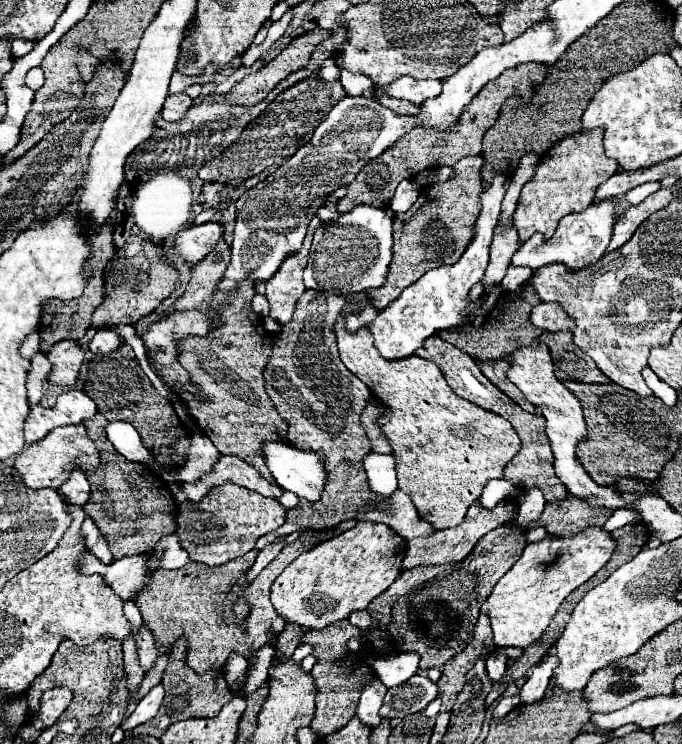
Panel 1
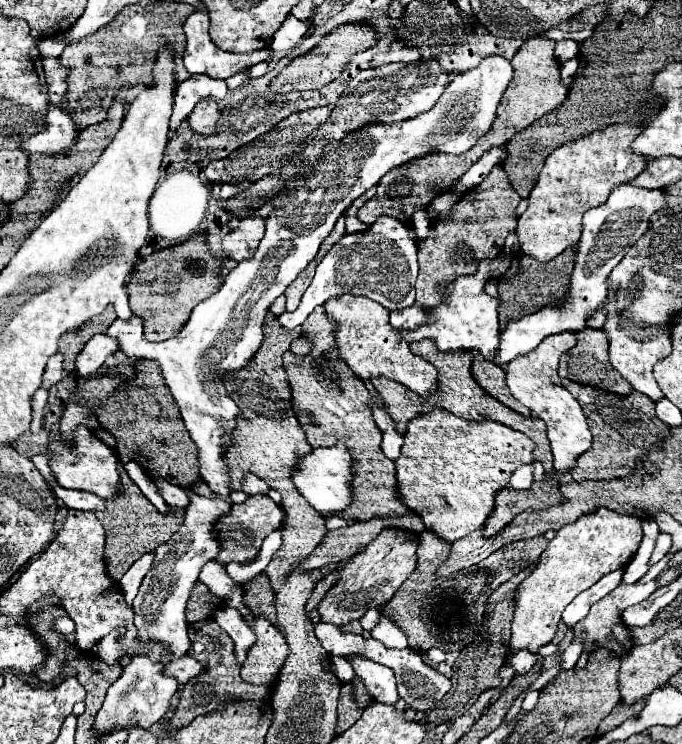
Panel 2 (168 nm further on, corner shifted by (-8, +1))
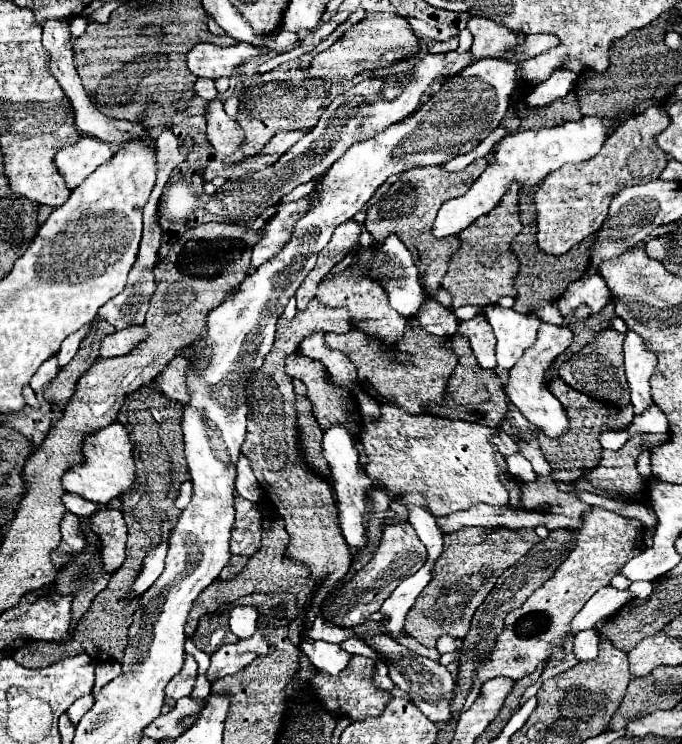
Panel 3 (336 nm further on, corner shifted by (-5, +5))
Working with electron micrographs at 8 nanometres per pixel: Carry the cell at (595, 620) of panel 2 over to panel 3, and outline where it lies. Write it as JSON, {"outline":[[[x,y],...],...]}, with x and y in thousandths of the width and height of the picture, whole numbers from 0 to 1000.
{"outline":[[[928,781],[922,794],[931,805],[946,805],[955,800],[955,792],[957,792],[957,784],[955,781]]]}

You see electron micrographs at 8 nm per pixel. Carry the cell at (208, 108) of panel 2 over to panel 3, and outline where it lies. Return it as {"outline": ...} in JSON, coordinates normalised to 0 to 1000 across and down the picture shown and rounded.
{"outline":[[[312,133],[301,144],[301,163],[304,190],[327,208],[339,208],[348,203],[348,198],[356,190],[353,171],[327,149],[327,138],[321,133]]]}

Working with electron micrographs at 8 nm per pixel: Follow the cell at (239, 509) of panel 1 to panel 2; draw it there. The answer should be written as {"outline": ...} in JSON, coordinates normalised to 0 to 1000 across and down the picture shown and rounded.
{"outline":[[[370,665],[352,679],[340,679],[340,690],[326,695],[317,703],[317,719],[323,724],[323,743],[320,743],[320,757],[331,759],[337,754],[361,754],[378,746],[384,727],[390,719],[405,714],[413,703],[413,684],[405,679],[393,665]]]}

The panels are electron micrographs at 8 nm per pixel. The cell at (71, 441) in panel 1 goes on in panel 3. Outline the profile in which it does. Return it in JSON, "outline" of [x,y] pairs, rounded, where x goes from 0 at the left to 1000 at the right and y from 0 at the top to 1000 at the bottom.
{"outline":[[[174,566],[128,585],[125,598],[122,598],[125,620],[98,630],[98,636],[92,638],[92,655],[101,663],[113,663],[113,665],[119,665],[130,673],[148,676],[148,679],[160,676],[169,668],[177,668],[180,663],[186,663],[192,657],[195,641],[198,641],[198,625],[195,625],[192,606],[195,606],[195,601],[192,601],[189,585]]]}

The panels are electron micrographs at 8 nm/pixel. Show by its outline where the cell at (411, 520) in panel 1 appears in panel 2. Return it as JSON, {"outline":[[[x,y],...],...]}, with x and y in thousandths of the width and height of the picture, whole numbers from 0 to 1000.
{"outline":[[[463,413],[443,437],[443,450],[457,458],[460,469],[449,480],[425,472],[416,474],[416,496],[428,520],[428,547],[457,601],[484,601],[504,595],[519,614],[516,679],[499,690],[507,698],[548,698],[569,692],[592,692],[598,681],[584,671],[578,622],[560,609],[560,585],[548,571],[540,550],[540,526],[534,515],[499,483],[490,456],[490,434],[481,431],[475,413]]]}

